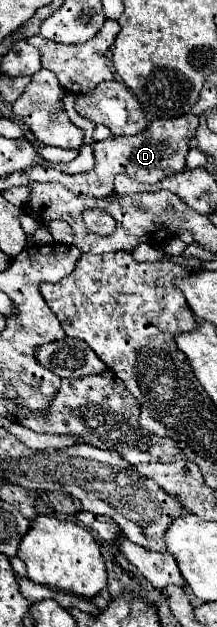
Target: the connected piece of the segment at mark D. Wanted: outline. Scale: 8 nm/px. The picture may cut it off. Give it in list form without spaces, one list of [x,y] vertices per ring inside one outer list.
[[[182,115],[178,119],[156,119],[144,131],[134,137],[118,135],[108,137],[104,141],[94,143],[96,165],[90,173],[82,175],[68,175],[58,169],[36,165],[28,167],[24,173],[30,183],[62,183],[74,195],[92,195],[92,197],[106,197],[114,193],[114,177],[120,173],[130,175],[138,183],[158,183],[166,179],[166,175],[176,175],[186,167],[186,155],[190,151],[190,139],[198,129],[198,115]]]

